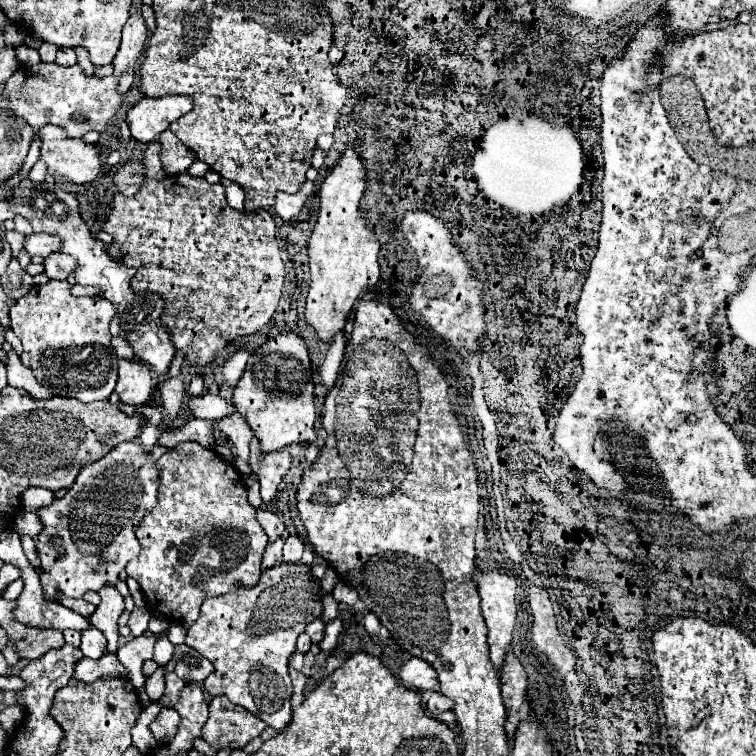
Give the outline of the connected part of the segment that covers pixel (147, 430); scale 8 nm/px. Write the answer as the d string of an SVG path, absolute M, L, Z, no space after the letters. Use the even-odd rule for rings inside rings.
M146 422L146 424L142 426L142 430L140 430L136 442L140 442L142 448L146 448L146 450L150 452L152 446L158 442L158 438L160 438L160 430L158 430L156 426L152 426L150 422Z

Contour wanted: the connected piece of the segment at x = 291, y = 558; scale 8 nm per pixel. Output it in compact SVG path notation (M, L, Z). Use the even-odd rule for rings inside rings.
M290 534L284 542L284 558L282 562L290 564L290 562L300 562L302 560L302 552L304 552L304 542L300 536Z

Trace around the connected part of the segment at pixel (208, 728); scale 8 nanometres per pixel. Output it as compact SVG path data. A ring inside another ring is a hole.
M214 696L210 702L210 716L202 728L202 738L214 748L242 750L252 738L260 736L266 724L246 708L230 704L226 696Z

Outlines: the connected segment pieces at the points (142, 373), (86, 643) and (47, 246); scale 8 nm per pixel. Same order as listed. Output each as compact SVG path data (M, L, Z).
M120 360L116 394L120 396L122 404L132 404L132 406L146 404L152 396L152 374L150 374L150 370L142 364Z
M90 626L88 630L82 632L82 646L80 646L80 650L82 650L82 654L86 658L100 660L104 650L106 650L106 638L104 638L104 634L98 628Z
M26 234L24 236L24 250L30 256L42 256L46 258L48 254L60 250L60 240L56 236L46 236L46 234Z

